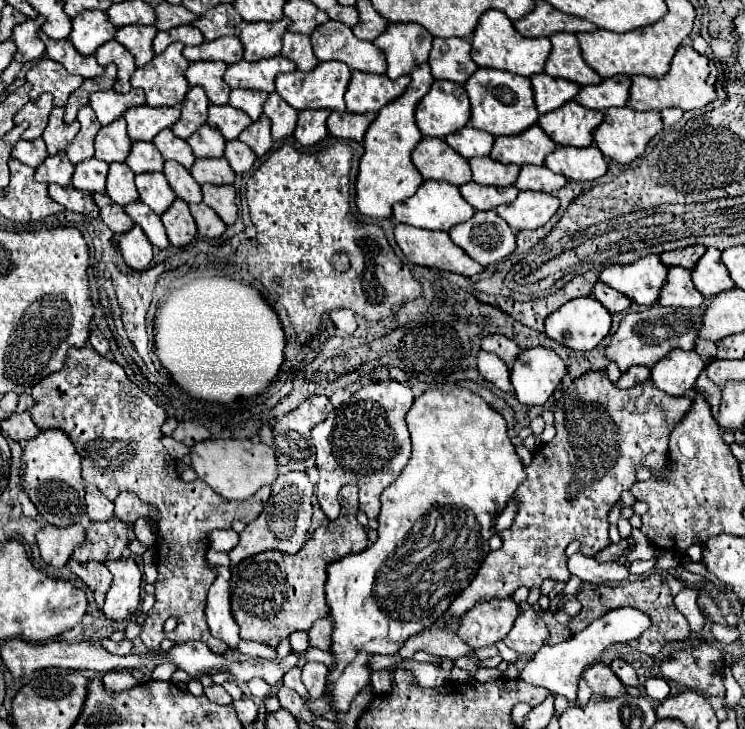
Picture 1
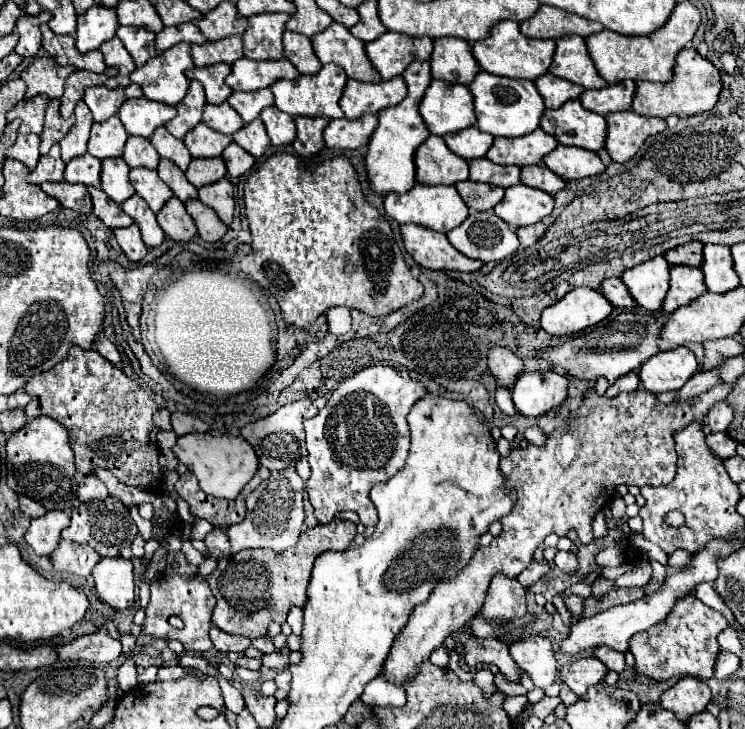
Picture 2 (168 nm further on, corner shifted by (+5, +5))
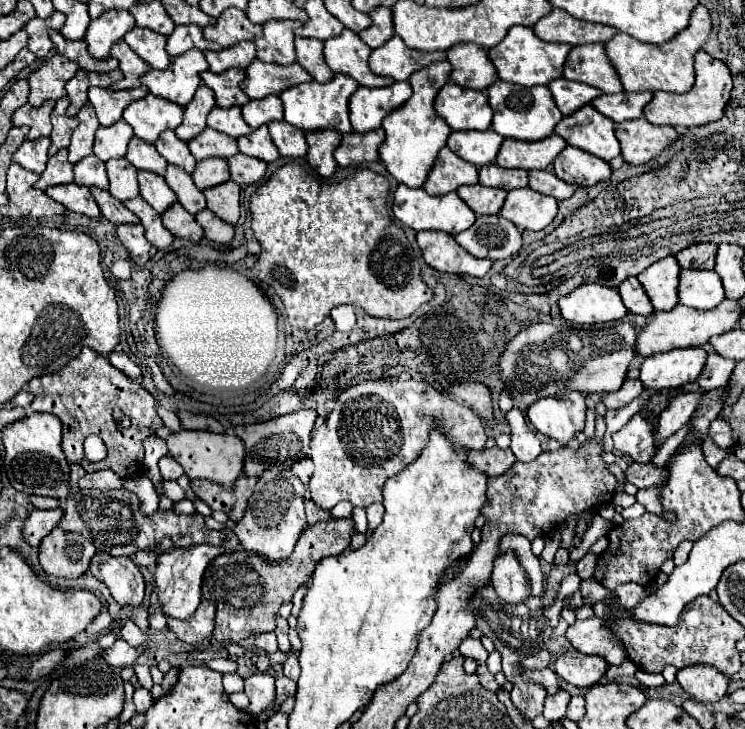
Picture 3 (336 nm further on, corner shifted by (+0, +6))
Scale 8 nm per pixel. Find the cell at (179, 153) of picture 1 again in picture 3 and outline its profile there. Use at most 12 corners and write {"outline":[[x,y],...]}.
{"outline":[[164,130],[154,146],[168,164],[188,174],[196,160],[188,144]]}

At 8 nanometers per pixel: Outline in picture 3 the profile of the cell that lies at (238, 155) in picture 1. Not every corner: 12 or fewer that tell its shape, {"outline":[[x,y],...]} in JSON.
{"outline":[[236,154],[228,160],[240,186],[264,178],[268,166],[258,158]]}

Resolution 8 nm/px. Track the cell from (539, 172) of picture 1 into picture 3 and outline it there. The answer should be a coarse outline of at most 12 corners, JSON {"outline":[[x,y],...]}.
{"outline":[[552,170],[528,172],[530,188],[568,200],[574,186]]}

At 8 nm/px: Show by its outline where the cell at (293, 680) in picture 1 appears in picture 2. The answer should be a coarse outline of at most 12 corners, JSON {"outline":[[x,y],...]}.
{"outline":[[289,649],[263,655],[263,665],[285,669],[289,665]]}

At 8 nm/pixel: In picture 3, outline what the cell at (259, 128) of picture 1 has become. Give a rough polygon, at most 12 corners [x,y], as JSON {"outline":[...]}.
{"outline":[[266,126],[238,138],[242,154],[274,162],[280,158]]}

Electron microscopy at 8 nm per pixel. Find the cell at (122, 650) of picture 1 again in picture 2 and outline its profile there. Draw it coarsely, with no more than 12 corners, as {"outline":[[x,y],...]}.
{"outline":[[105,629],[61,645],[59,659],[111,663],[121,643]]}

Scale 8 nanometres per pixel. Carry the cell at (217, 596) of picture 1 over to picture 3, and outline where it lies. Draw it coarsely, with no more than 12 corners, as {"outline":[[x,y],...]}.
{"outline":[[274,632],[256,634],[256,648],[272,654],[278,650]]}

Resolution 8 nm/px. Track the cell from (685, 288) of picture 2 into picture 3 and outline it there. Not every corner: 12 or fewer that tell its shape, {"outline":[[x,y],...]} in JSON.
{"outline":[[682,270],[680,304],[712,310],[724,300],[714,270]]}

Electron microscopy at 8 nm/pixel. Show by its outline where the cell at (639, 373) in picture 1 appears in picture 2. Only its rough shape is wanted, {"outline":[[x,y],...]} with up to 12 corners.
{"outline":[[627,373],[617,379],[607,395],[615,397],[621,391],[633,391],[639,387],[637,373]]}

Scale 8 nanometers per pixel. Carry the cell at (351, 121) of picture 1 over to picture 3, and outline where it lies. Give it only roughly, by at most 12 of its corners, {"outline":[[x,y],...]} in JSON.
{"outline":[[384,130],[346,134],[336,162],[356,166],[376,162]]}

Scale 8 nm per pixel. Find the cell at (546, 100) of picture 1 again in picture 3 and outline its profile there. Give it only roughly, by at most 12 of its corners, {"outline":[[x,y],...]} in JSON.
{"outline":[[550,82],[548,88],[564,116],[602,96],[602,90],[570,82]]}

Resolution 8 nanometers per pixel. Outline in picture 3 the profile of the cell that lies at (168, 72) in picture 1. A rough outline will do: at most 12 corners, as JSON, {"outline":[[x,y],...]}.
{"outline":[[200,50],[148,70],[140,82],[154,96],[186,106],[208,70]]}

